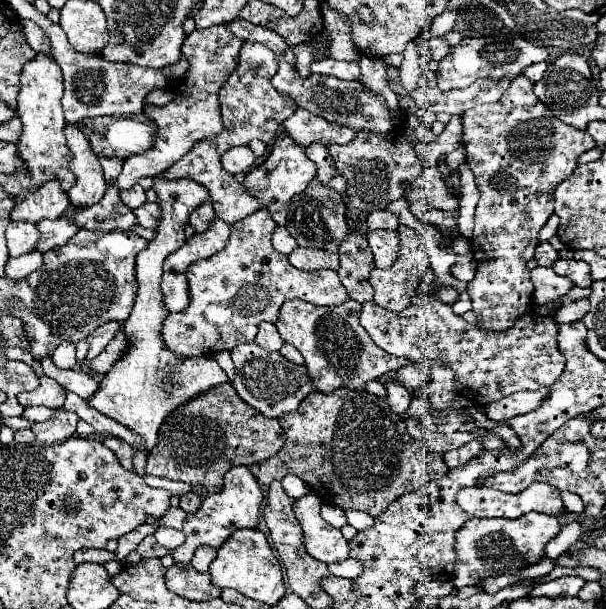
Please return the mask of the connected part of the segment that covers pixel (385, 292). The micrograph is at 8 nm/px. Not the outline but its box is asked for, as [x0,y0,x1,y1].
[370,226,430,312]

